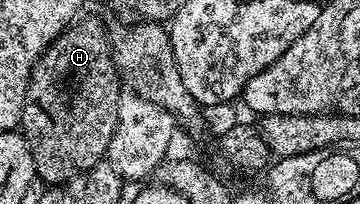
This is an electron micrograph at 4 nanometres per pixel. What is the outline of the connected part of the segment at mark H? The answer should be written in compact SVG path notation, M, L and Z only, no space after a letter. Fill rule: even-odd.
M84 17L74 20L46 47L31 71L25 92L19 129L31 147L34 174L49 187L64 186L72 177L106 160L117 126L123 82L113 62L113 50L109 48L107 25L97 17Z

